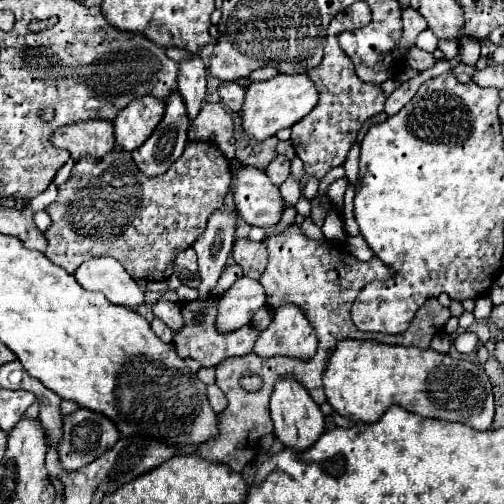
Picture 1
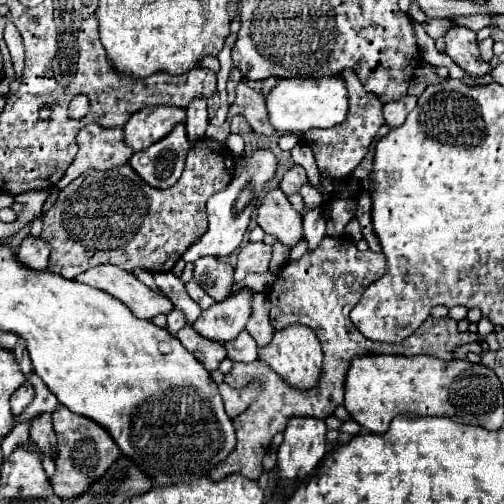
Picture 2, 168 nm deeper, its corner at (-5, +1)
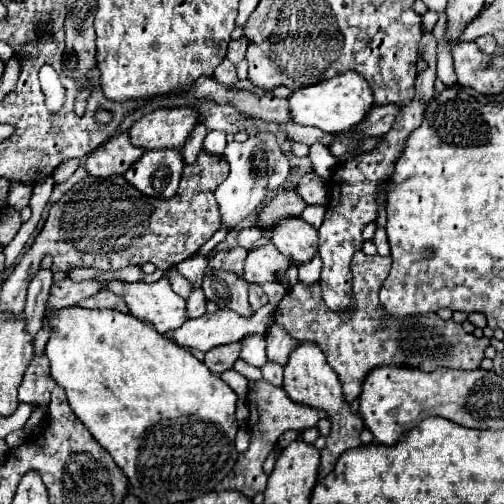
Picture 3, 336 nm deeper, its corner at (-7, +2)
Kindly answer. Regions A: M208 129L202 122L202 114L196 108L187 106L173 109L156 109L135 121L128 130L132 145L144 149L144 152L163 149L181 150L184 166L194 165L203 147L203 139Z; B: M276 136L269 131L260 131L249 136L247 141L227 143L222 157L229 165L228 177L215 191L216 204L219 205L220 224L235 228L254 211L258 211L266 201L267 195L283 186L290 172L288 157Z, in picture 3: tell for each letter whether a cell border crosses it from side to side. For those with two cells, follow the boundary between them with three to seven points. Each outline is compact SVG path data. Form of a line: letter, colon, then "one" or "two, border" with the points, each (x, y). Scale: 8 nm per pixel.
A: two, border (201, 122), (190, 132), (181, 150)
B: one

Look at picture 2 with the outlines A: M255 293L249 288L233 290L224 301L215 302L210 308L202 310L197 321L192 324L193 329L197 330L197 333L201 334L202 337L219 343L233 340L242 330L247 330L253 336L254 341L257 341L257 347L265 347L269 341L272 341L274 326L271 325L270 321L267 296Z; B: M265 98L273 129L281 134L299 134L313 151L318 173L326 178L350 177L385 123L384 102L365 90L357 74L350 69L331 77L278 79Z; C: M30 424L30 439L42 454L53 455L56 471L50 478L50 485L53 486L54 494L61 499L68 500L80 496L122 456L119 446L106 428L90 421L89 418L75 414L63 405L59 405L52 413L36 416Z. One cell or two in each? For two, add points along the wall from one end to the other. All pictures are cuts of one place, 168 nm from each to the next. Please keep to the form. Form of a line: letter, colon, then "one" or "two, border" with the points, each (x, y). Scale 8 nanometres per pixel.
A: two, border (254, 293), (251, 302), (251, 314), (244, 326), (245, 329)
B: two, border (336, 76), (344, 84), (347, 93), (344, 119), (330, 127), (309, 128), (301, 136)
C: two, border (52, 413), (52, 424), (56, 436), (55, 452), (52, 454)

